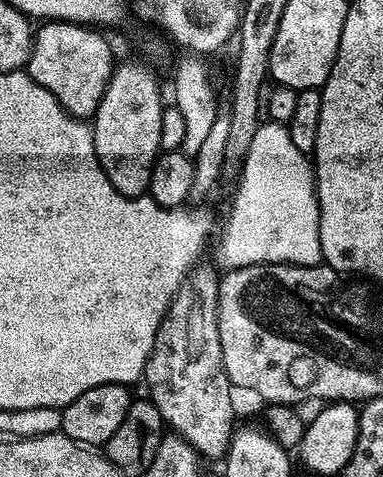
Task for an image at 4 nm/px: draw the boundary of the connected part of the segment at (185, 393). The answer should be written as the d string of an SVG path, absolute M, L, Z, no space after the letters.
M195 264L180 284L168 312L162 317L152 352L146 361L144 383L150 389L149 401L156 404L163 423L170 426L177 437L184 439L194 449L195 455L206 458L225 459L230 448L230 439L235 433L234 398L230 378L224 368L220 332L218 331L218 283L219 271L210 266Z

